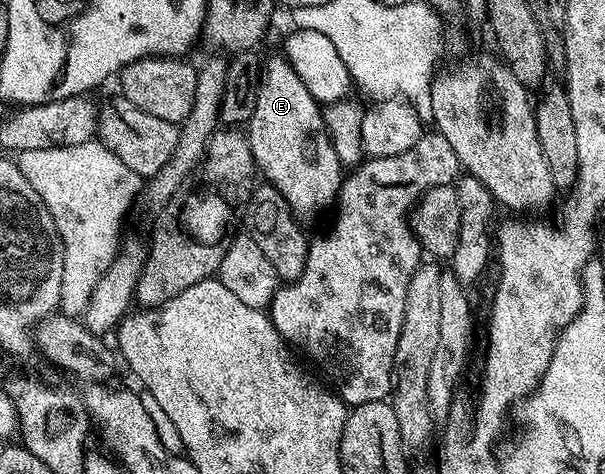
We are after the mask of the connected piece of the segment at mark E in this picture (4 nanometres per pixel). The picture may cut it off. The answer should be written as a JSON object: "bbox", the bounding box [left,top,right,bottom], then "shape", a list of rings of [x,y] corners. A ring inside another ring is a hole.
{"bbox":[247,54,343,216],"shape":[[[277,54],[264,61],[263,72],[261,87],[257,90],[257,105],[247,121],[247,135],[253,161],[257,164],[257,172],[265,175],[262,177],[273,184],[275,190],[283,194],[283,198],[287,198],[287,206],[291,206],[294,216],[313,216],[336,201],[337,193],[341,191],[343,165],[325,126],[322,105],[311,94],[311,90],[303,86],[303,78],[295,74],[291,62],[286,60],[284,55]]]}

